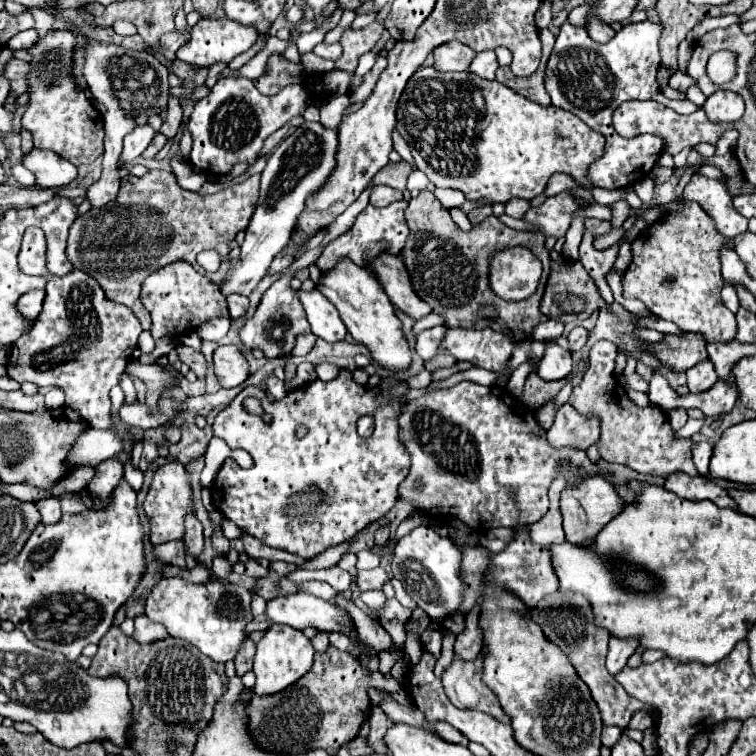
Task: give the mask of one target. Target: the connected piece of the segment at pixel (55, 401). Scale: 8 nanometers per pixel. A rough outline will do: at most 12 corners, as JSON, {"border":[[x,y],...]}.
{"border":[[59,388],[45,394],[47,408],[63,406],[65,396]]}

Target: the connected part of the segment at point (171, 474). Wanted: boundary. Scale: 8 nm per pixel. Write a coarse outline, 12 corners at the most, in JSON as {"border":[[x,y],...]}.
{"border":[[179,462],[153,474],[143,502],[153,546],[183,540],[195,514]]}

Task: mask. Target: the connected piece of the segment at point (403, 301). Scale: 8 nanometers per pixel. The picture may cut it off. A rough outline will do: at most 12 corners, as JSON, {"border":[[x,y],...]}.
{"border":[[383,252],[371,270],[395,308],[415,320],[431,312],[413,292],[399,256]]}

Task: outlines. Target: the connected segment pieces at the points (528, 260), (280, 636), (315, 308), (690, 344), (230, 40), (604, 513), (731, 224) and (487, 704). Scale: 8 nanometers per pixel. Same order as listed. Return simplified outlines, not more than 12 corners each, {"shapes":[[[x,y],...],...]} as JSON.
{"shapes":[[[525,246],[495,250],[491,290],[527,298],[541,262]],[[273,624],[257,642],[255,694],[275,694],[311,670],[301,630]],[[297,290],[311,332],[327,342],[347,336],[337,308],[317,290]],[[693,332],[665,334],[647,352],[685,372],[707,360],[707,340]],[[201,18],[177,58],[195,66],[231,62],[257,30]],[[579,474],[559,498],[565,536],[593,536],[623,508],[613,484]],[[693,176],[683,198],[697,202],[727,238],[745,232],[719,180]],[[481,656],[455,658],[443,674],[457,708],[475,708],[509,722],[481,682]]]}

